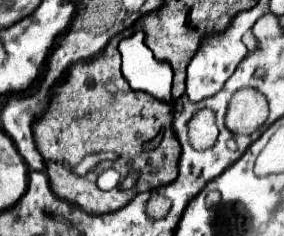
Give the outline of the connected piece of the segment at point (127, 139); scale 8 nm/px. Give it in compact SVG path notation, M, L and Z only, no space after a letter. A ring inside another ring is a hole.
M128 31L118 33L110 39L108 47L94 59L78 61L68 69L66 79L62 77L54 87L54 97L44 117L34 125L36 145L46 159L46 171L50 177L52 191L76 205L80 205L88 213L112 213L128 205L138 193L158 189L168 185L178 175L178 159L180 159L180 141L170 123L170 103L154 99L148 93L132 93L128 81L120 71L120 53L116 41L130 35ZM162 137L160 143L152 149L144 149L144 143ZM108 151L114 153L114 161L102 161L96 169L88 171L84 177L74 173L74 167L90 153ZM114 167L126 177L126 173L138 169L142 177L132 191L120 191L114 187L112 191L100 191L96 185L98 175Z

